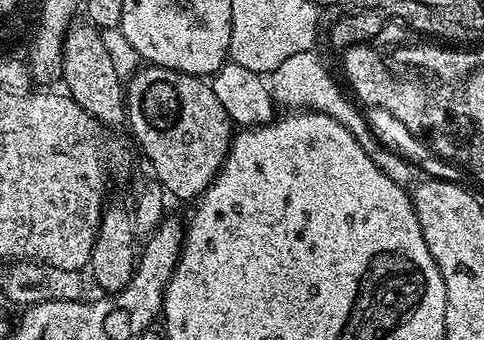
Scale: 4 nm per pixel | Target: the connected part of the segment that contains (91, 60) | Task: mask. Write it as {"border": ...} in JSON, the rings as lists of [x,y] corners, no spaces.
{"border":[[[72,22],[63,38],[61,79],[65,81],[65,89],[71,99],[77,101],[100,124],[108,128],[122,128],[126,124],[125,85],[117,75],[115,61],[104,39],[99,29],[90,23]]]}

